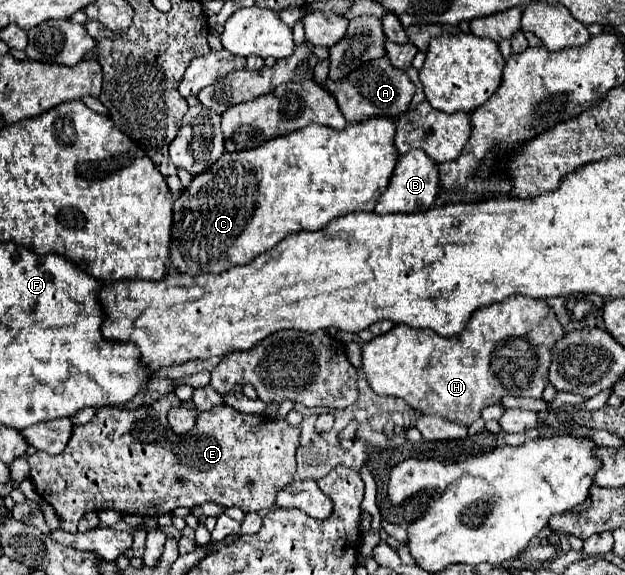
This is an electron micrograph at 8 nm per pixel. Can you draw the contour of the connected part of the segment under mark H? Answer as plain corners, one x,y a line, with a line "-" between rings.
512,295
508,297
506,301
502,303
494,303
494,305
488,305
488,307
482,307
478,309
472,317
470,317
470,323
466,325
466,329
460,333
460,335
454,335
454,337
442,337
438,333
434,333
432,329
412,329
408,325
394,325
388,333
384,335
378,335
374,337
370,343
364,345
364,353
362,353
362,369
368,377
368,383
370,387
378,393
378,395
392,395
392,397
400,397
404,399
410,407
414,407
416,411
424,413
424,415
438,415
438,417
444,417
448,421
454,421
454,423
462,423
466,427
470,427
480,415
482,415
482,409
488,407
488,405
494,405
494,403
500,403
502,397
506,395
518,395
518,397
534,397
534,399
540,399
542,397
542,391
546,389
546,385
550,383
548,381
548,367
550,367
550,361
552,361
552,347
566,335
566,331
562,329
562,325
558,325
558,319
554,317
554,309
550,309
546,305
544,299
530,299
530,297
524,297
524,295

